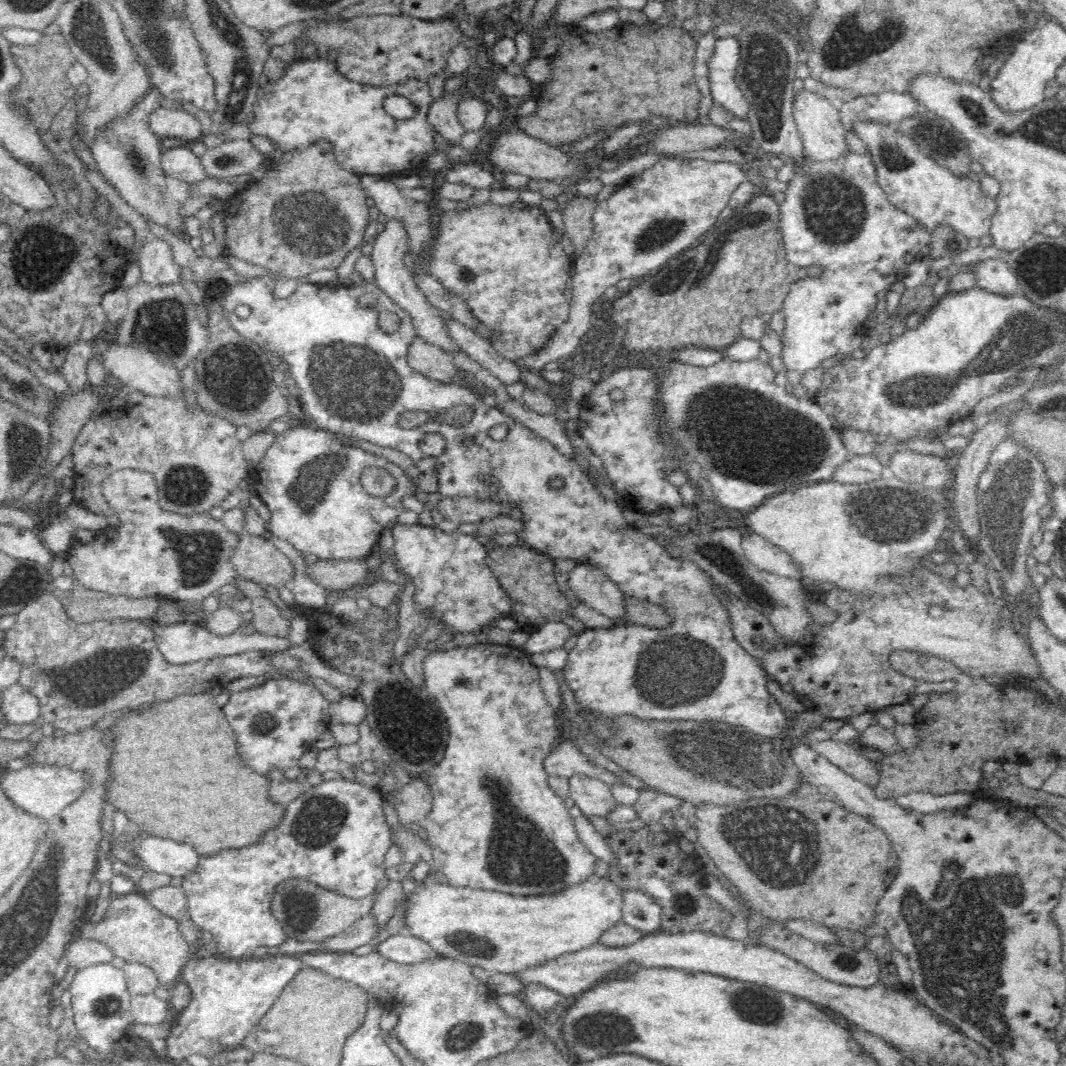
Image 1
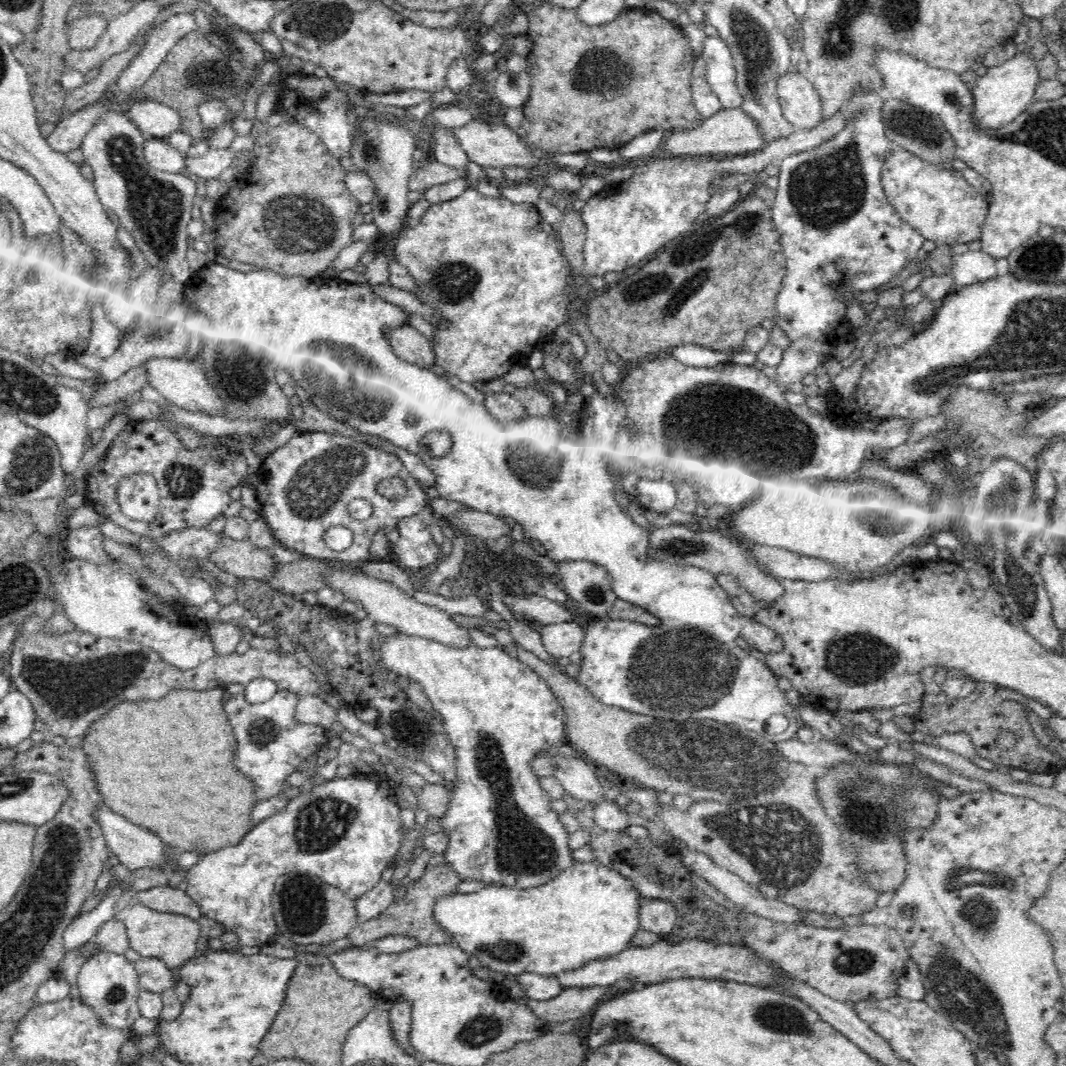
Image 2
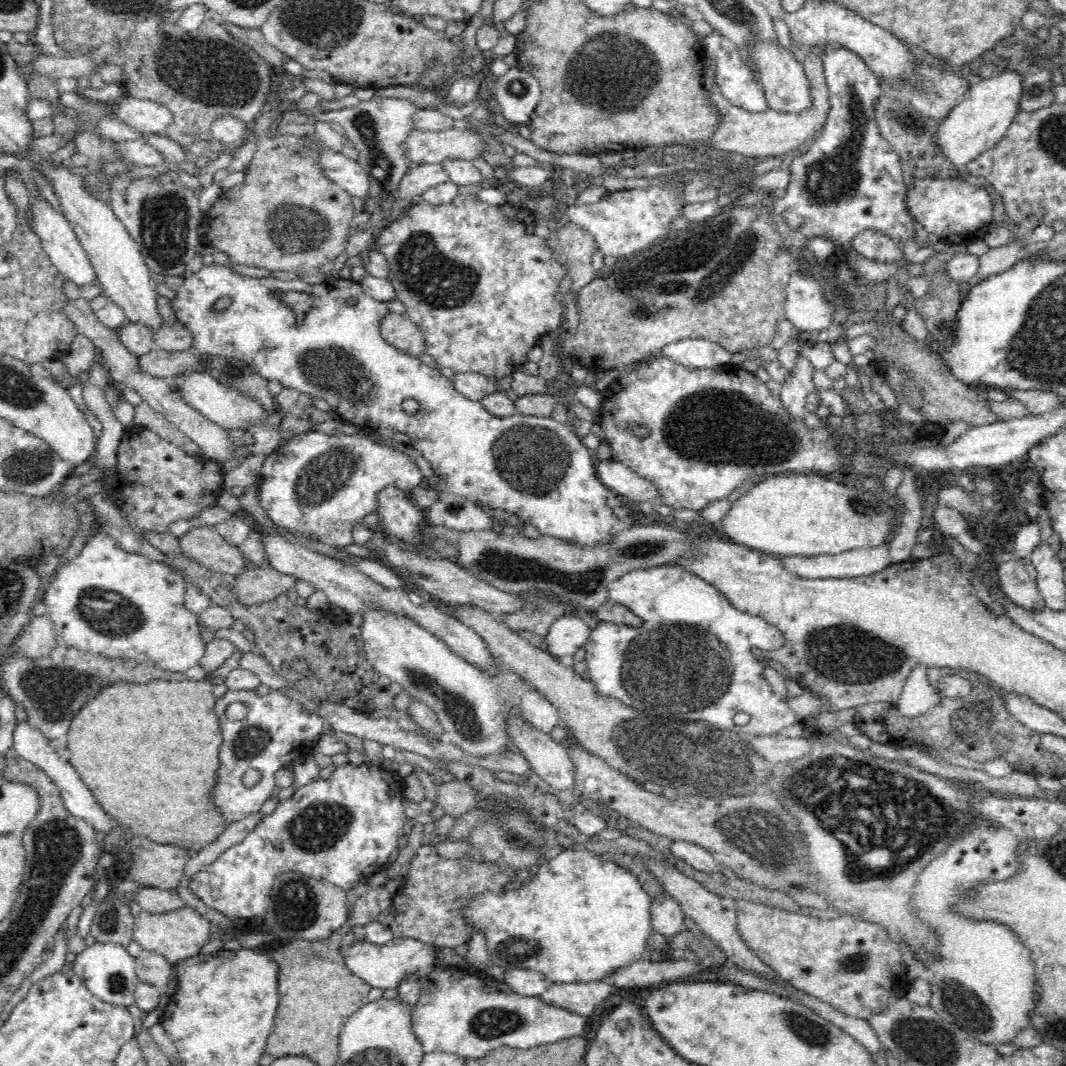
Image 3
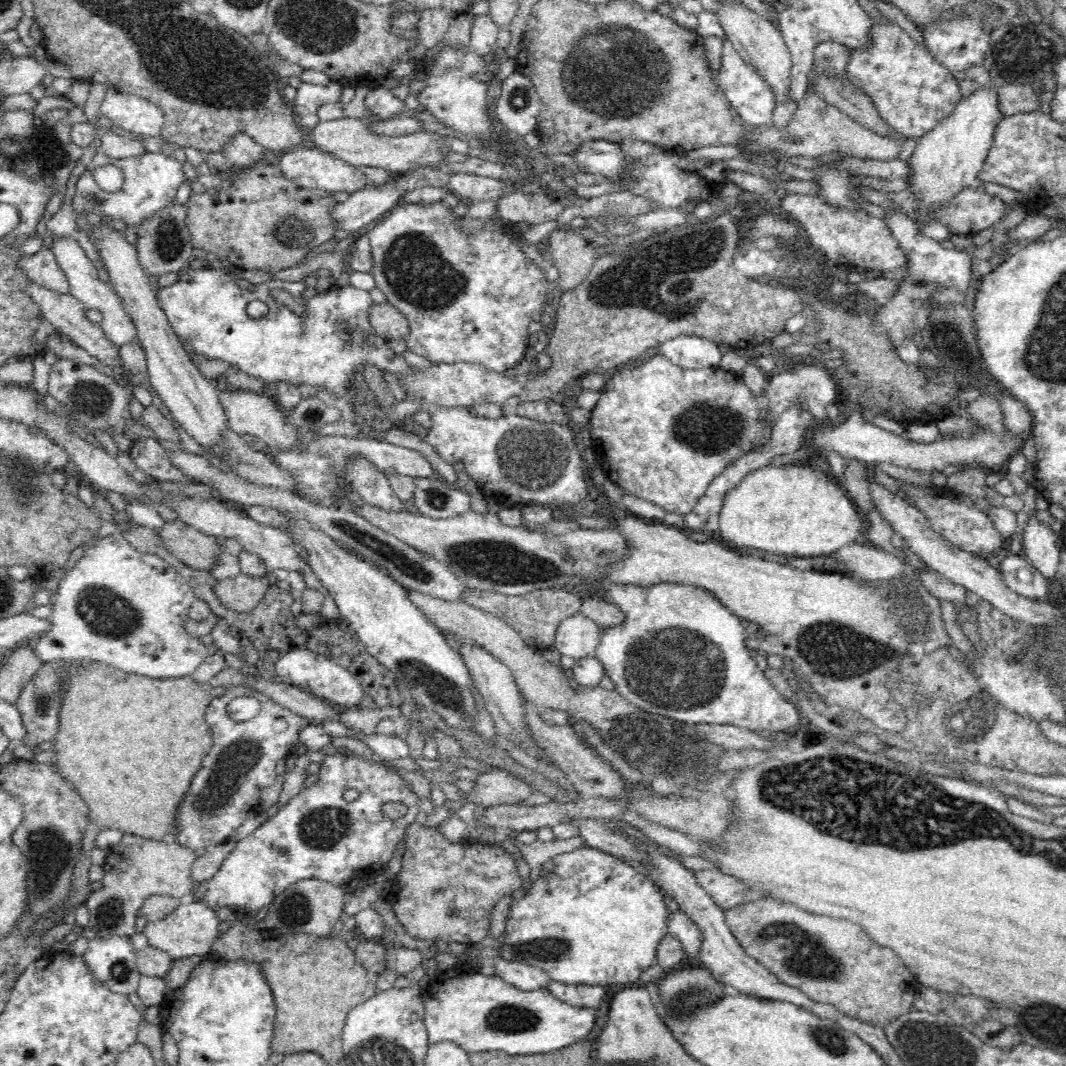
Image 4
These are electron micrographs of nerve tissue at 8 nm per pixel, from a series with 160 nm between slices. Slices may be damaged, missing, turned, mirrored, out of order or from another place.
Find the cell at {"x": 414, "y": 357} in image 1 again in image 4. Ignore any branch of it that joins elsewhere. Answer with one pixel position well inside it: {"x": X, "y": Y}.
{"x": 388, "y": 321}

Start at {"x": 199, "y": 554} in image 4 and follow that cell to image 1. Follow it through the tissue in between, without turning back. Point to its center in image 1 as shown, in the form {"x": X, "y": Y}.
{"x": 257, "y": 560}

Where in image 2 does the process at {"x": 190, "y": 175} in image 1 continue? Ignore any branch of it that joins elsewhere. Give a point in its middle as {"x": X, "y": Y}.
{"x": 159, "y": 153}

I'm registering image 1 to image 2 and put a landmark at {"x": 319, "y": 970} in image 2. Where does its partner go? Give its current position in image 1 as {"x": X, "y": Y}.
{"x": 315, "y": 969}

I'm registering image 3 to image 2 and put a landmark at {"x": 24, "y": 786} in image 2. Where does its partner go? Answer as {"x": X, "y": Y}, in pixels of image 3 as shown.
{"x": 20, "y": 785}

